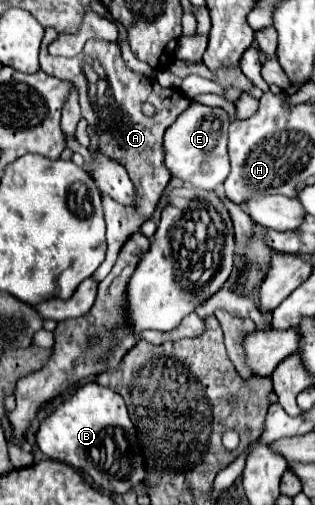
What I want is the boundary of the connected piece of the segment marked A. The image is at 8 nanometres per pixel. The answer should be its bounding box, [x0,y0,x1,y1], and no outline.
[40,27,188,281]

